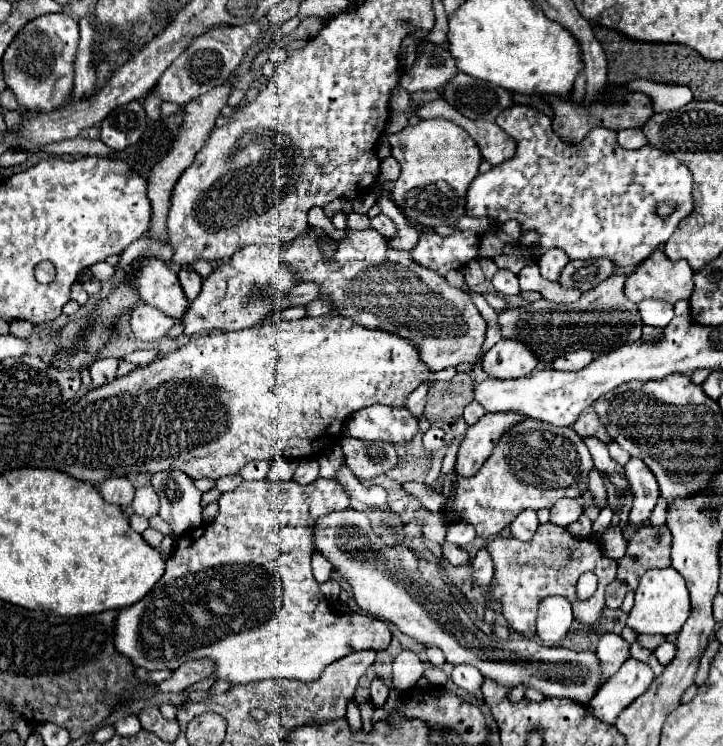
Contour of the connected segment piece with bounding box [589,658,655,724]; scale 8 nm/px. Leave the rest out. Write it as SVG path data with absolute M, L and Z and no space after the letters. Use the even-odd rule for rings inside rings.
M629 658L621 670L603 684L603 688L593 696L589 702L589 708L595 718L607 724L615 724L617 716L635 700L639 698L649 684L655 680L653 670L637 662L635 658Z

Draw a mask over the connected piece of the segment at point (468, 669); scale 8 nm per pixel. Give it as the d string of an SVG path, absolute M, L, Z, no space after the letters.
M457 666L457 668L453 668L451 670L451 680L457 686L471 692L471 694L479 694L479 688L483 684L481 672L477 668L473 668L473 666Z

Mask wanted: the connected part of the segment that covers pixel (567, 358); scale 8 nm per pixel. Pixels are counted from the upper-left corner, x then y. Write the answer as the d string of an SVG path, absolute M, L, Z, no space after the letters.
M577 350L577 352L569 352L565 356L559 356L557 360L553 360L553 368L555 370L567 370L567 372L577 372L577 368L585 368L589 364L589 360L593 360L589 350Z

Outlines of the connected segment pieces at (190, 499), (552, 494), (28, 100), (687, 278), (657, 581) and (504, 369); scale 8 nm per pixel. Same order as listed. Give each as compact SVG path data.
M163 470L163 472L155 472L151 476L151 486L161 500L159 516L165 518L173 526L175 536L181 536L183 532L201 526L201 504L199 502L201 502L203 492L193 484L191 476L187 476L181 470Z
M525 418L523 422L515 424L509 432L505 432L499 438L491 456L475 476L459 480L459 496L453 500L453 506L451 501L451 508L446 506L441 513L449 524L462 520L471 522L479 538L491 540L505 526L509 526L515 520L515 516L519 516L519 512L527 508L531 510L551 508L553 502L557 502L559 498L577 498L583 492L587 492L587 484L589 484L587 476L591 470L593 470L593 460L589 456L589 450L571 428L559 428L553 424L545 424L541 420Z
M45 14L31 20L13 38L5 50L1 62L5 70L5 82L13 90L17 102L29 110L55 110L71 100L73 90L73 62L79 46L79 26L65 14Z
M663 250L653 252L633 274L627 276L627 284L625 284L625 296L629 300L633 300L635 304L639 304L645 298L657 298L657 300L665 300L675 304L677 300L689 300L693 292L693 270L691 266L683 260L683 262L673 262L669 260Z
M665 568L665 570L649 570L641 576L639 588L635 592L635 606L629 614L627 624L637 630L639 634L677 634L685 620L691 614L691 602L689 602L689 592L685 588L685 580L681 580L681 574L675 568Z
M499 340L481 362L481 368L493 378L517 378L529 376L535 370L539 358L521 340Z

